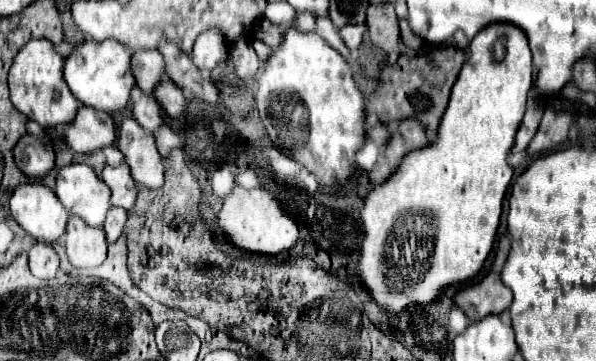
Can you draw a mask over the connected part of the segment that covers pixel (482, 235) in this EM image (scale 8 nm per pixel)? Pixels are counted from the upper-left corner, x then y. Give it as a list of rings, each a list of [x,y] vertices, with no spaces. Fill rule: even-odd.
[[[498,23],[482,29],[470,43],[470,59],[466,59],[466,63],[462,65],[462,71],[452,87],[452,95],[442,115],[436,139],[426,147],[408,153],[402,159],[402,165],[398,165],[398,171],[394,171],[382,185],[376,185],[366,195],[360,209],[364,243],[360,247],[360,261],[354,269],[354,275],[388,317],[398,317],[410,307],[428,307],[440,301],[444,289],[472,281],[484,269],[484,263],[494,247],[502,213],[502,199],[514,175],[514,169],[506,159],[510,149],[514,147],[514,137],[526,111],[526,95],[530,87],[532,53],[526,35],[518,27],[508,23]],[[498,39],[502,39],[506,47],[506,55],[500,63],[492,59],[492,47]],[[408,213],[424,215],[426,219],[430,219],[430,231],[434,231],[432,249],[388,249],[388,237],[394,223]]]

